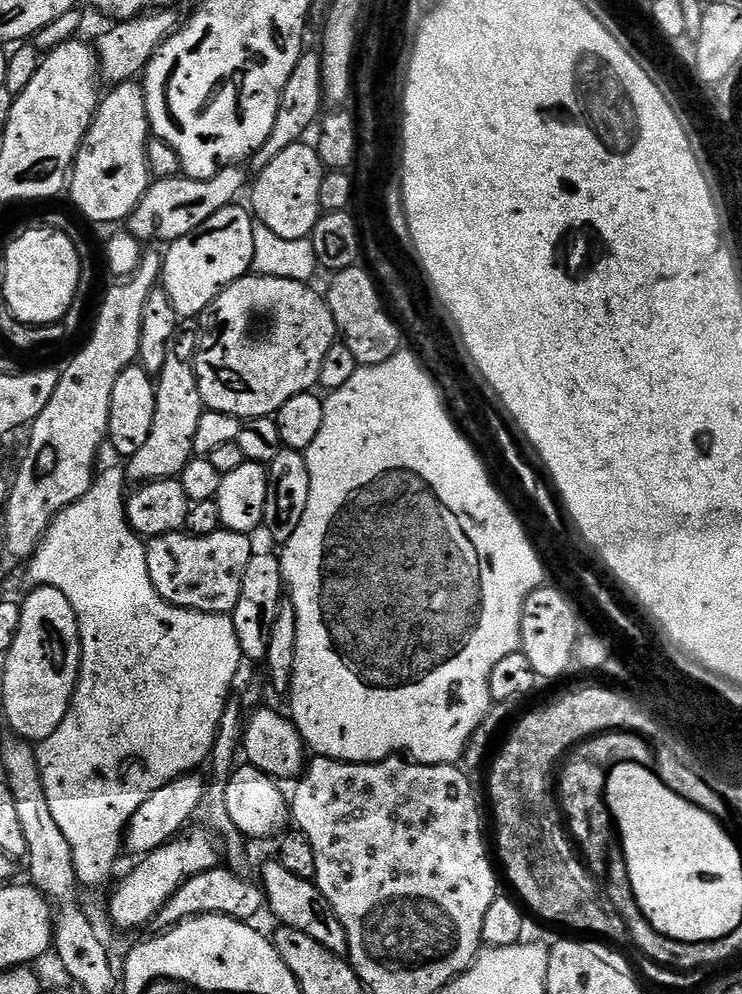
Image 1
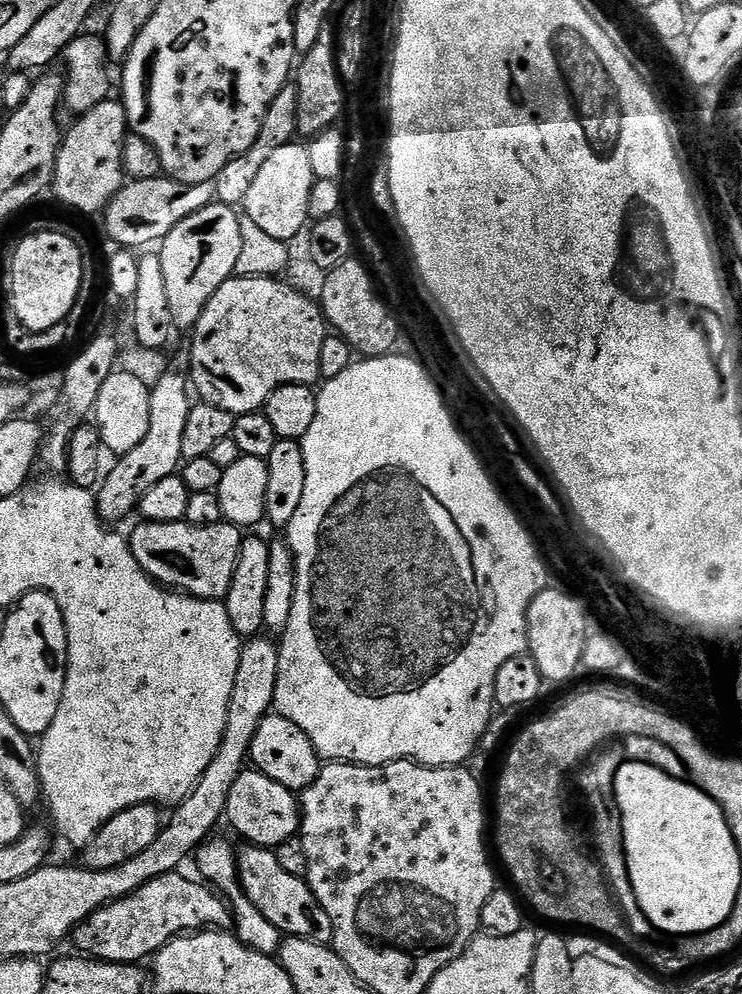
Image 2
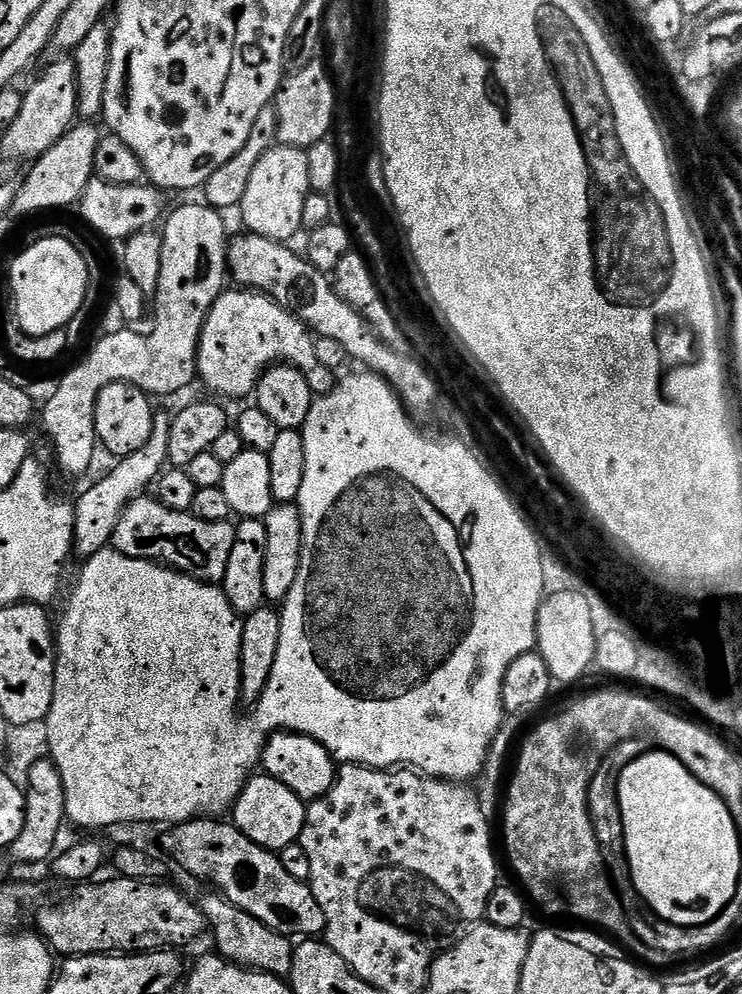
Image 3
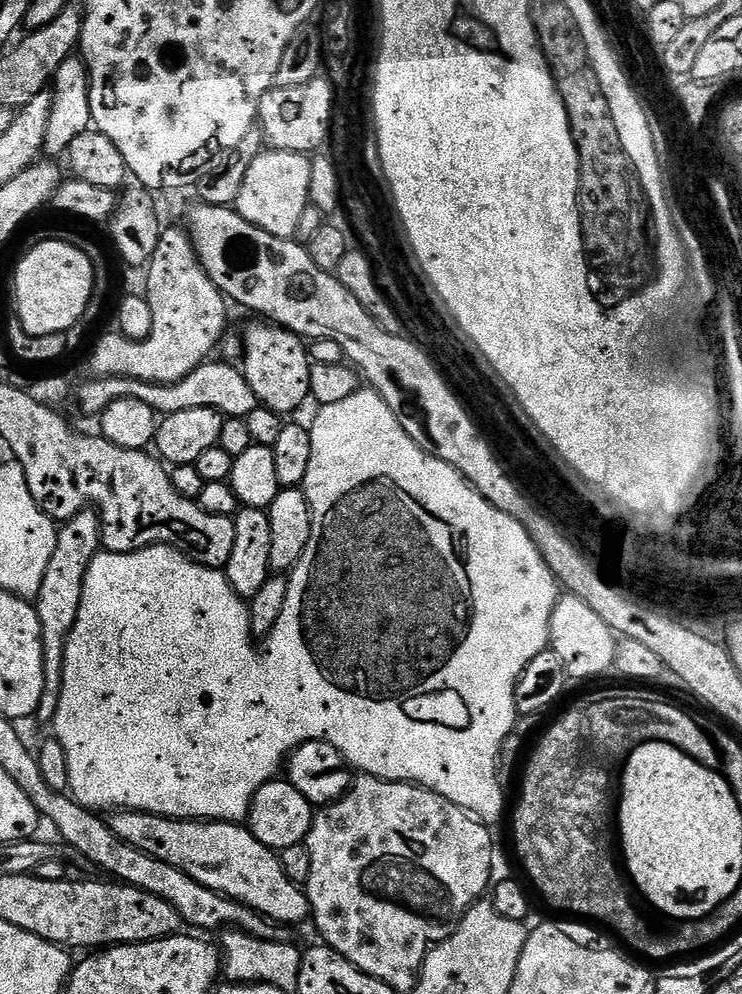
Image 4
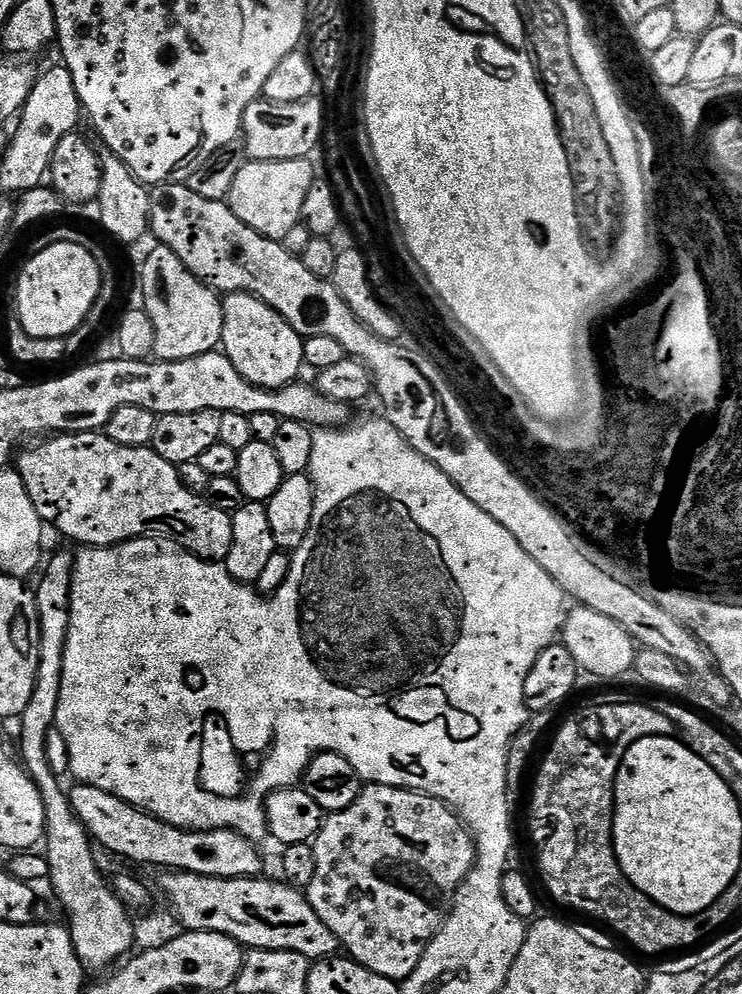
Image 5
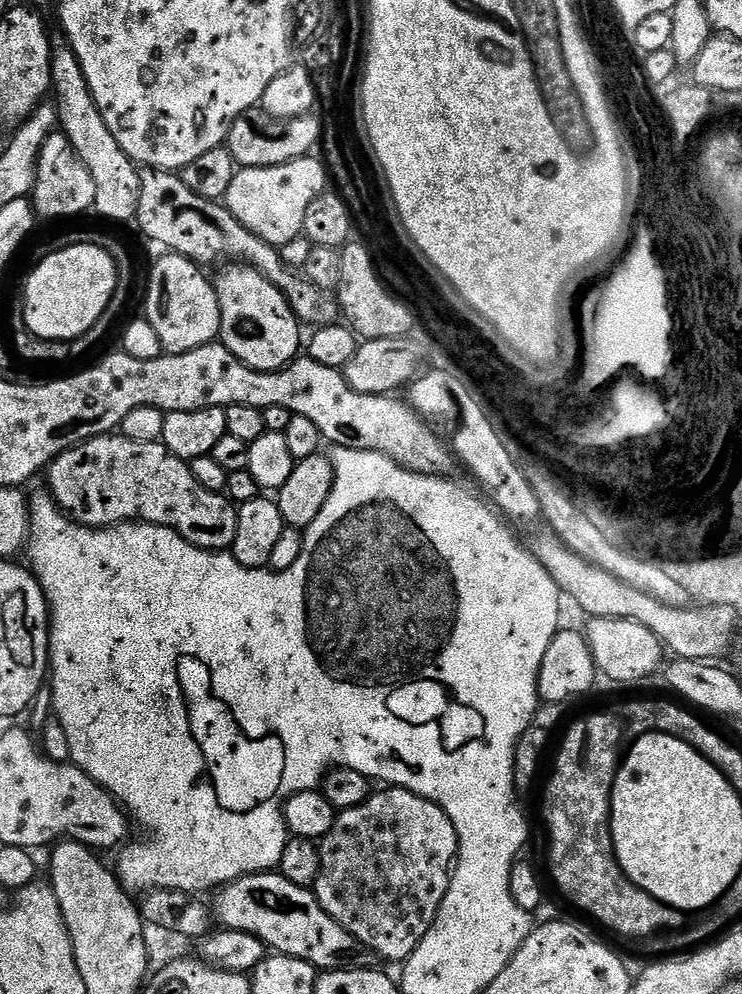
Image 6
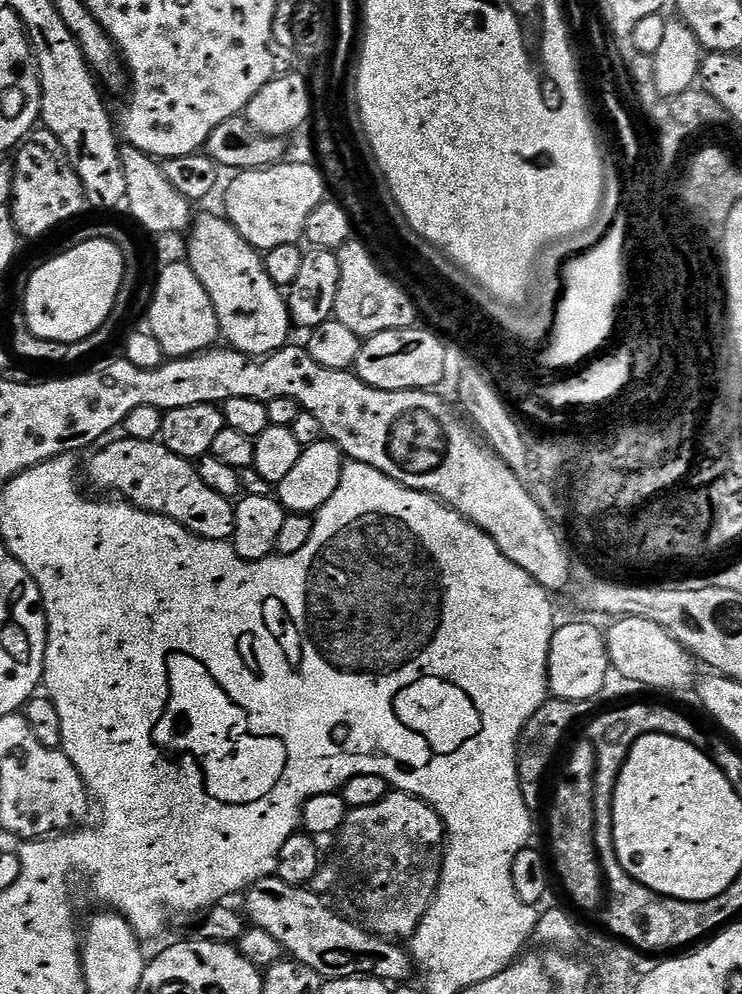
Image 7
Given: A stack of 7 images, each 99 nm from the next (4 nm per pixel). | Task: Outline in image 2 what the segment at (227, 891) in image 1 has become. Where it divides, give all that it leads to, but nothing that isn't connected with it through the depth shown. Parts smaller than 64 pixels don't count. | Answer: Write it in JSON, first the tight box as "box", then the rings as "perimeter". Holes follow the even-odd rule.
{"box":[71,871,232,965],"perimeter":[[[179,871],[170,874],[162,874],[146,886],[142,886],[131,896],[124,896],[99,908],[94,914],[86,917],[81,924],[72,930],[71,943],[76,943],[77,953],[87,954],[89,957],[105,961],[110,964],[135,964],[139,965],[140,960],[147,961],[155,957],[161,948],[176,939],[177,936],[191,934],[193,932],[232,932],[232,905],[224,897],[217,894],[216,889],[199,879],[191,880],[188,876],[180,876]]]}

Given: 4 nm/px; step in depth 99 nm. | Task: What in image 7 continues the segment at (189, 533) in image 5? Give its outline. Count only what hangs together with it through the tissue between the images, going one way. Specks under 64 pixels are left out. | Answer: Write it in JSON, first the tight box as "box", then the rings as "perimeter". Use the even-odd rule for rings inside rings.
{"box":[88,439,236,541],"perimeter":[[[119,439],[97,447],[88,460],[88,480],[100,491],[97,493],[115,494],[143,512],[170,518],[201,540],[231,541],[236,521],[233,501],[214,494],[214,490],[202,482],[199,467],[193,461],[166,450],[159,439]]]}

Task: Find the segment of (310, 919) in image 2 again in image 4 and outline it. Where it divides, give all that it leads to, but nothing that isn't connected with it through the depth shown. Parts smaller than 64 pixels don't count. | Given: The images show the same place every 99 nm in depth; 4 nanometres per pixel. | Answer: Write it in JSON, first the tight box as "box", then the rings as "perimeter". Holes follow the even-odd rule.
{"box":[110,810,310,926],"perimeter":[[[120,810],[111,817],[110,823],[114,834],[122,842],[134,846],[134,850],[142,850],[142,854],[150,854],[150,858],[166,862],[182,874],[194,878],[202,886],[219,892],[221,896],[229,896],[240,904],[254,909],[266,920],[277,926],[293,926],[300,924],[310,916],[310,905],[301,885],[290,882],[280,865],[280,857],[273,849],[267,848],[247,827],[236,822],[209,822],[206,820],[174,820],[171,816],[155,816],[149,812]]]}

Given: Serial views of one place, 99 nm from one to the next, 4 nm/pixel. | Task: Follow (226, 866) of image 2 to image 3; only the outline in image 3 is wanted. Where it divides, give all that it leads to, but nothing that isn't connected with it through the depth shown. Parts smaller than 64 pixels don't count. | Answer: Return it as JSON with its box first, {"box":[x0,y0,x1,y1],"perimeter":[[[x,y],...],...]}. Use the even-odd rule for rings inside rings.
{"box":[198,890,296,978],"perimeter":[[[208,890],[204,897],[199,897],[198,903],[204,911],[207,931],[212,931],[215,951],[225,960],[240,968],[252,968],[255,972],[265,972],[281,978],[291,977],[296,949],[289,937],[270,930],[270,926],[258,922],[258,918],[246,914],[246,910],[234,906],[215,890]]]}

